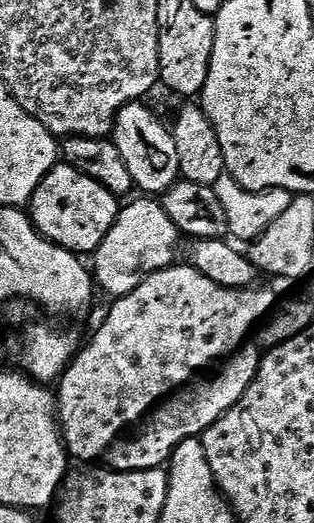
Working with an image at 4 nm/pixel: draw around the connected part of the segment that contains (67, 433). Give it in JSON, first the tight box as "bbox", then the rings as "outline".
{"bbox":[55,264,279,471],"outline":[[[174,264],[167,269],[160,269],[147,277],[142,285],[135,287],[125,297],[118,297],[112,302],[109,314],[105,317],[105,322],[97,329],[97,334],[89,341],[89,346],[85,350],[78,352],[73,360],[69,362],[68,369],[60,378],[59,386],[61,390],[55,393],[55,416],[59,426],[62,441],[70,458],[81,461],[102,461],[102,466],[113,471],[128,471],[131,469],[160,469],[173,456],[175,447],[183,443],[188,437],[200,438],[207,430],[218,421],[247,391],[247,387],[255,379],[259,364],[258,354],[253,353],[233,353],[245,341],[245,336],[253,329],[253,324],[264,322],[266,318],[274,312],[278,304],[279,297],[276,297],[269,289],[257,289],[250,287],[247,289],[224,289],[211,279],[203,276],[198,269],[194,269],[192,264]]]}

